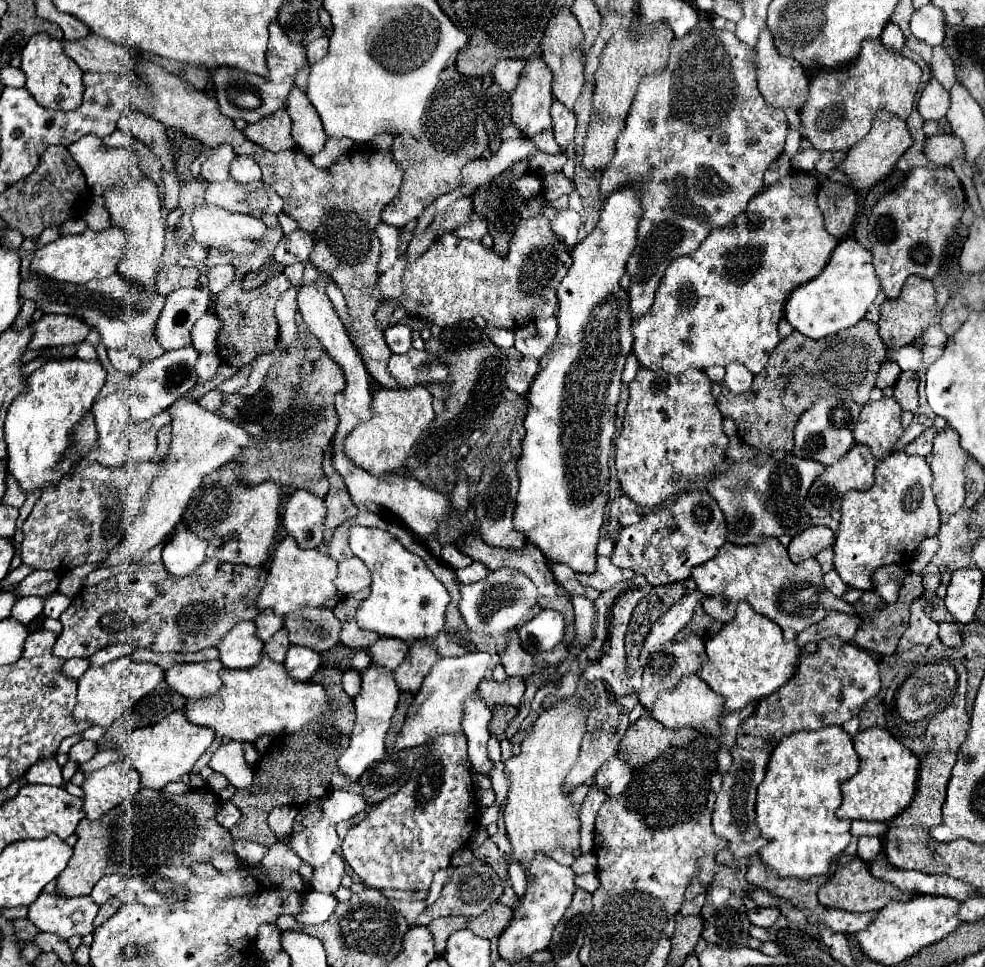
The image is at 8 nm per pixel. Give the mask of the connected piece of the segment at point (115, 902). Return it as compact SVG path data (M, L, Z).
M112 897L108 903L104 903L104 905L100 905L100 911L98 911L98 915L96 915L96 919L94 919L94 929L96 927L100 927L100 925L104 925L116 911L118 911L118 907L120 907L122 903L120 903L120 899L118 897Z

